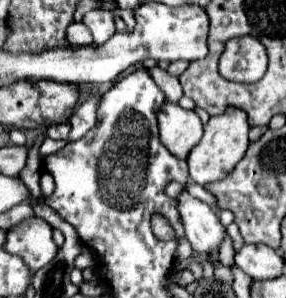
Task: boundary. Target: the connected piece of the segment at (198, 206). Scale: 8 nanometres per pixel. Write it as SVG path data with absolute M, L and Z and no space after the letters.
M186 188L178 194L176 200L186 230L186 238L190 240L192 248L200 254L208 254L210 250L218 248L226 232L218 220L218 214L208 204L188 194Z

